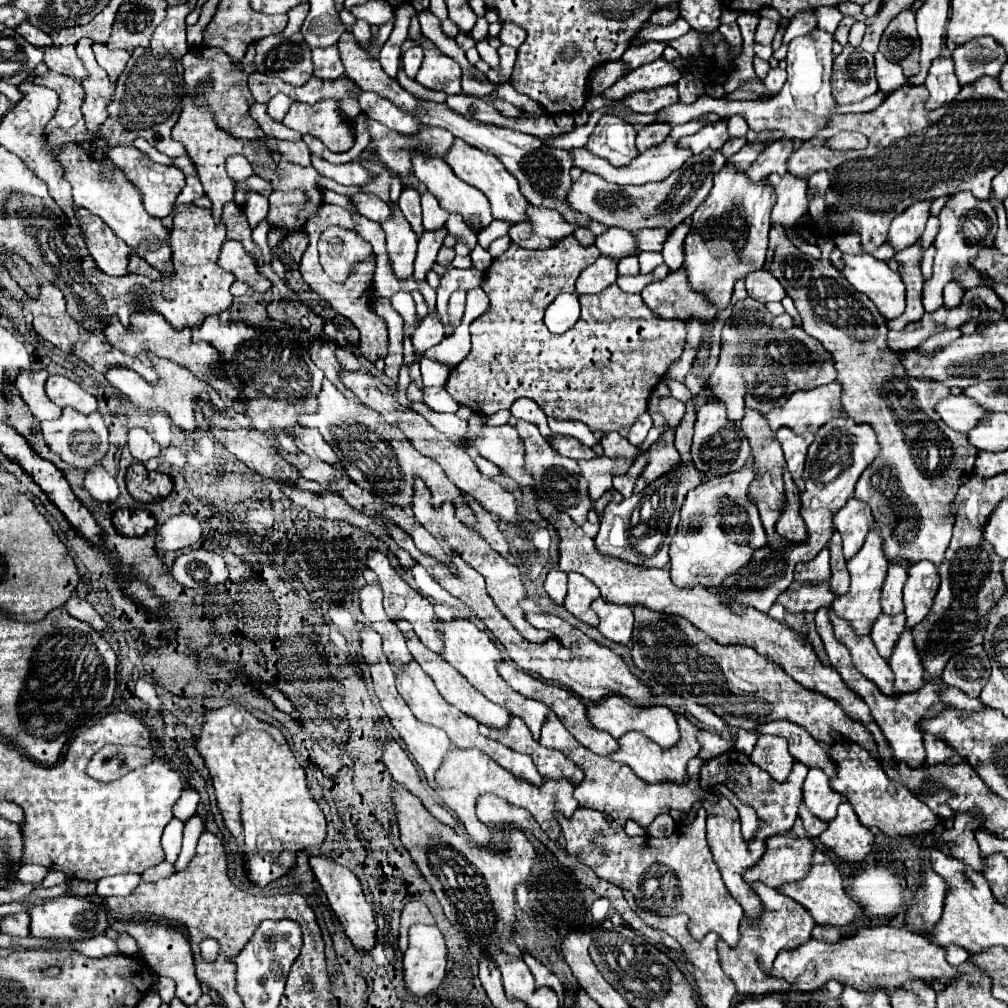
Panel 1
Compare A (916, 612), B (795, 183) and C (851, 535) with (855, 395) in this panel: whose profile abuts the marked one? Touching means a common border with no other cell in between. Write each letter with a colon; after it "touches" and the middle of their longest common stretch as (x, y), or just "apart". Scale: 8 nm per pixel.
A: touches (928, 560)
B: touches (778, 223)
C: touches (867, 505)

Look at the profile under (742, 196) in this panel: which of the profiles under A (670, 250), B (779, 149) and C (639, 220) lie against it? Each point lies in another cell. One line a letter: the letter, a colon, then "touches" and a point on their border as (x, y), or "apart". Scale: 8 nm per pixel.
A: touches (684, 241)
B: touches (752, 179)
C: touches (711, 189)

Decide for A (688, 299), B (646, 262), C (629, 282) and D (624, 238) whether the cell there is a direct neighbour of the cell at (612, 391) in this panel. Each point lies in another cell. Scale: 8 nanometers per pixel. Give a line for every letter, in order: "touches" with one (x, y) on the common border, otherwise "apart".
A: touches (657, 313)
B: apart
C: touches (626, 291)
D: touches (597, 249)

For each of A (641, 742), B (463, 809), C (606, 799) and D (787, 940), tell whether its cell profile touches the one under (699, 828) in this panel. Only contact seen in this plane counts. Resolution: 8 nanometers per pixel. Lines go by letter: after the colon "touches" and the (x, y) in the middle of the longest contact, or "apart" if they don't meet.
A: apart
B: touches (564, 817)
C: touches (604, 814)
D: touches (739, 933)

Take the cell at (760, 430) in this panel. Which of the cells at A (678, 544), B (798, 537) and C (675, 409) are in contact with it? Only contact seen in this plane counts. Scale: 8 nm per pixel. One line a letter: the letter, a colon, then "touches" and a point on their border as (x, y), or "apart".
A: touches (749, 486)
B: touches (783, 506)
C: apart

